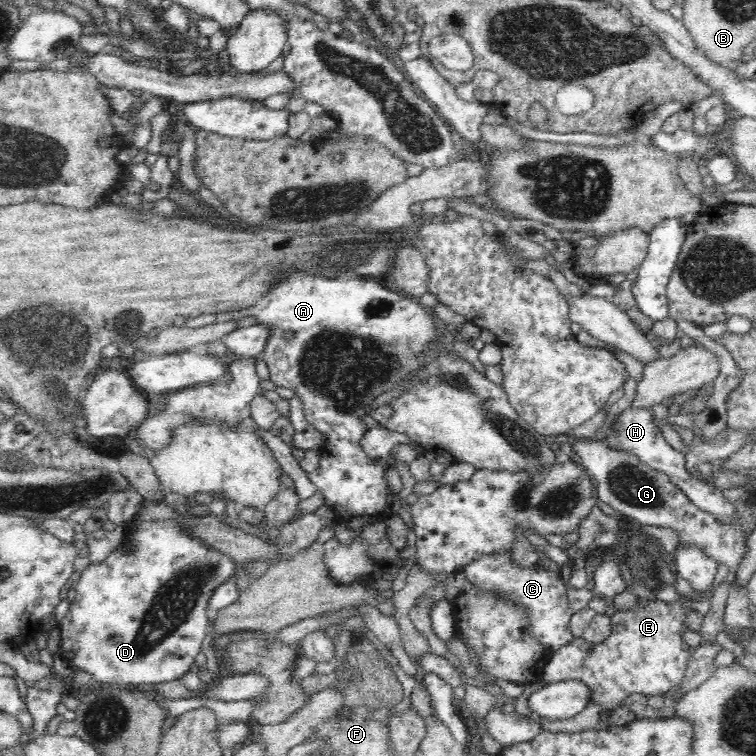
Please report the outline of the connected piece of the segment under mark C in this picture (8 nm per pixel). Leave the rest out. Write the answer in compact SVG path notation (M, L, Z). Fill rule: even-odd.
M496 549L491 553L478 557L470 561L463 569L465 576L464 586L458 590L458 593L467 586L475 588L477 592L485 596L497 596L503 598L503 602L513 604L527 614L527 632L546 653L553 654L568 644L575 638L570 630L572 609L568 606L568 597L566 597L566 587L562 581L563 577L556 574L550 568L544 568L535 563L532 566L520 566L512 562L512 549Z

